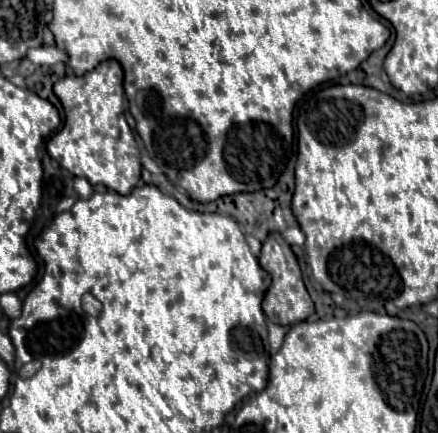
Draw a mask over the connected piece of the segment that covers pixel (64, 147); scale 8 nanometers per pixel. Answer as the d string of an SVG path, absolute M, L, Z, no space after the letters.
M116 59L102 61L96 69L92 69L90 73L86 73L82 77L68 75L68 77L60 79L54 85L54 95L60 99L66 119L64 119L64 127L49 138L46 147L50 157L56 159L72 175L84 177L92 185L104 185L108 189L114 189L116 193L130 193L140 181L142 165L140 165L140 151L138 151L136 139L134 139L132 129L130 129L130 125L126 123L126 117L124 117L122 79L124 79L122 67Z

